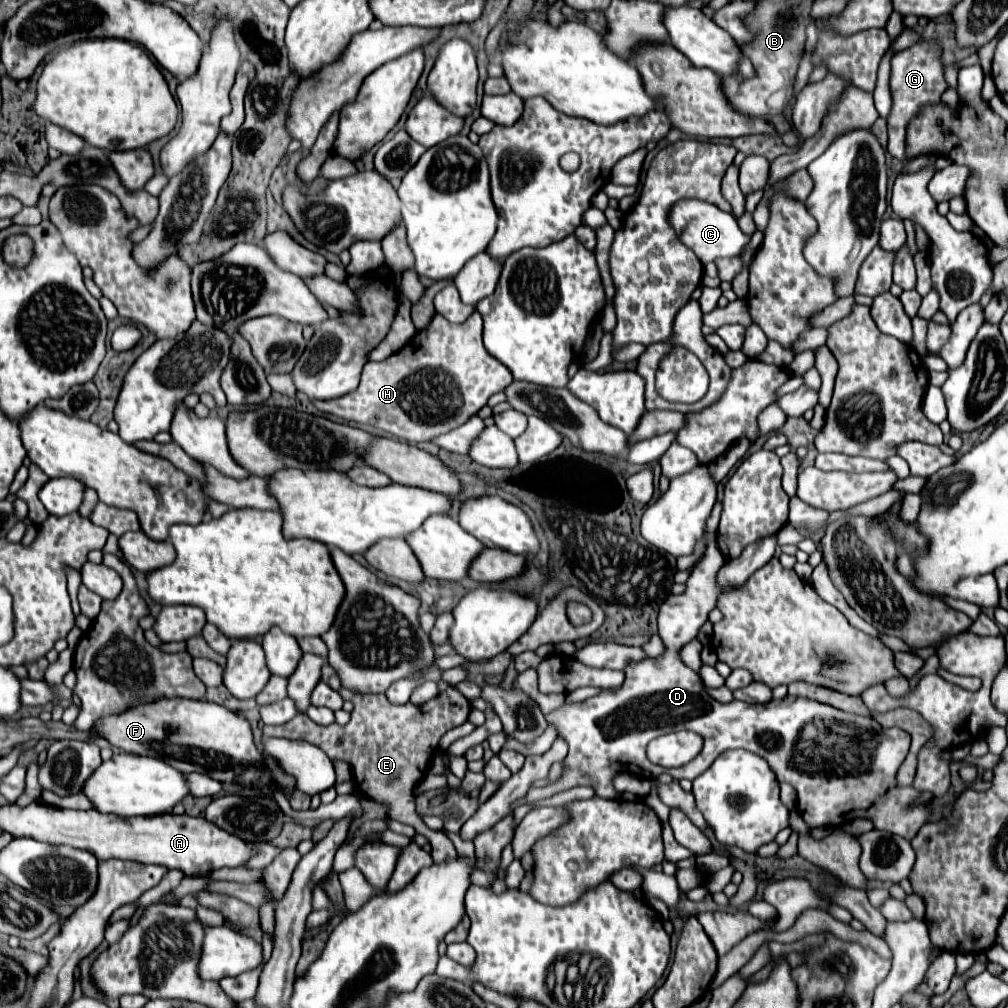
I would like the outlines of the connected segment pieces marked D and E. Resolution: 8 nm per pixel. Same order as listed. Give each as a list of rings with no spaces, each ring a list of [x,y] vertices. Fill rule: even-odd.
[[[711,542],[703,560],[685,582],[685,592],[665,598],[659,610],[659,636],[665,644],[665,652],[661,656],[629,662],[625,668],[625,680],[617,690],[603,690],[585,702],[563,706],[547,716],[547,722],[553,722],[569,744],[563,774],[555,784],[531,788],[525,798],[513,802],[511,810],[575,786],[589,786],[601,798],[617,798],[613,778],[623,772],[637,774],[647,780],[657,778],[659,774],[671,774],[677,780],[693,780],[707,770],[723,750],[743,748],[765,758],[777,774],[777,780],[795,788],[797,808],[811,828],[837,826],[837,818],[847,816],[867,818],[875,824],[875,828],[911,840],[925,824],[929,812],[927,806],[909,810],[909,802],[915,800],[919,792],[911,790],[911,786],[901,788],[895,782],[895,772],[905,760],[911,744],[911,736],[907,732],[901,728],[883,728],[873,718],[849,714],[829,704],[789,694],[781,700],[773,698],[767,704],[749,704],[741,700],[721,704],[707,694],[699,674],[683,664],[679,650],[697,636],[699,628],[707,622],[707,614],[717,604],[721,594],[717,588],[717,570],[723,564],[725,558],[717,544]],[[811,722],[813,726],[821,726],[821,736],[815,740],[803,740],[803,746],[807,748],[799,748],[799,732],[803,726],[811,726]],[[681,728],[703,734],[703,752],[681,768],[667,770],[653,766],[645,756],[645,748],[651,738],[677,732]],[[845,744],[861,746],[849,746],[851,750],[847,750]]]
[[[453,686],[421,706],[415,706],[411,702],[395,706],[383,694],[353,694],[345,688],[341,688],[339,694],[343,696],[343,700],[353,702],[351,722],[347,726],[339,724],[319,726],[307,714],[297,714],[287,724],[265,726],[263,736],[285,736],[285,738],[301,738],[307,742],[315,742],[315,746],[325,750],[325,754],[331,760],[349,762],[349,766],[353,768],[355,782],[365,796],[389,804],[389,818],[403,824],[411,824],[419,834],[427,836],[433,848],[431,850],[433,862],[443,862],[447,858],[453,858],[457,854],[453,842],[443,832],[425,826],[421,816],[417,816],[415,798],[411,796],[411,790],[427,774],[431,754],[437,750],[441,736],[447,730],[467,722],[467,716],[471,712],[471,702]]]

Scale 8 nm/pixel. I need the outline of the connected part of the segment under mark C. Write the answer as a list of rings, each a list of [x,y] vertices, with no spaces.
[[[685,198],[685,200],[679,200],[677,204],[673,204],[673,208],[669,210],[669,224],[675,230],[675,234],[679,236],[679,240],[687,248],[691,248],[703,264],[713,262],[717,258],[739,256],[743,252],[743,246],[749,242],[749,236],[745,236],[741,232],[733,214],[723,212],[717,206],[703,202],[703,200]]]

